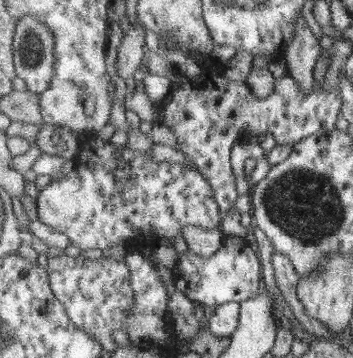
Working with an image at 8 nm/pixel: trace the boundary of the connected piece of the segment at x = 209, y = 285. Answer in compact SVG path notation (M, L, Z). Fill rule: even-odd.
M225 236L223 247L213 257L199 257L190 249L179 254L173 275L177 290L199 305L217 309L229 302L243 304L258 295L261 287L261 261L259 254L251 249L243 237Z

